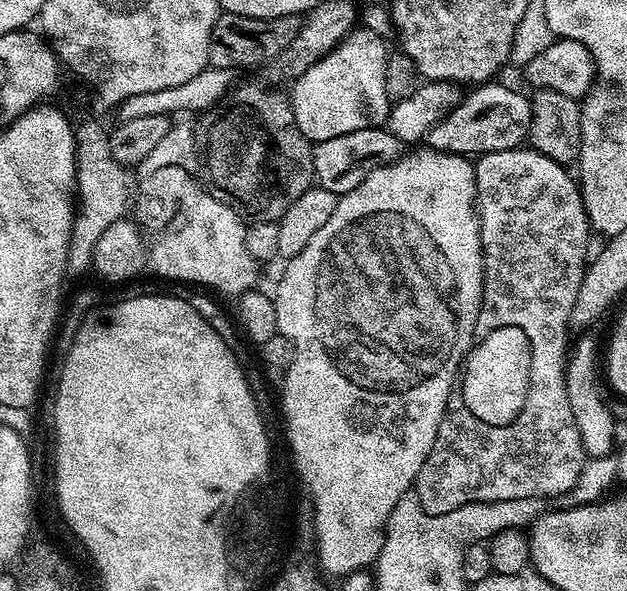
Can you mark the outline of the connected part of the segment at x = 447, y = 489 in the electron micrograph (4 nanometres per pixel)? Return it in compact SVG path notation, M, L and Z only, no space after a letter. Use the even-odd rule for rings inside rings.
M531 148L482 154L475 159L474 165L480 246L484 249L484 297L480 299L476 326L479 330L488 330L488 326L504 326L504 322L524 326L532 338L536 381L527 405L516 414L516 426L512 426L512 430L488 430L488 426L480 426L468 410L460 414L461 400L450 395L434 448L430 448L430 456L426 464L422 464L422 472L418 472L414 487L414 493L427 514L454 512L454 508L462 508L462 504L475 502L559 499L572 493L586 461L582 436L578 436L578 424L574 420L574 412L570 412L570 400L566 400L564 387L566 351L570 346L570 338L568 342L564 329L569 329L574 300L578 300L578 288L582 288L586 263L590 258L590 227L577 179L573 175L571 178L565 167Z

